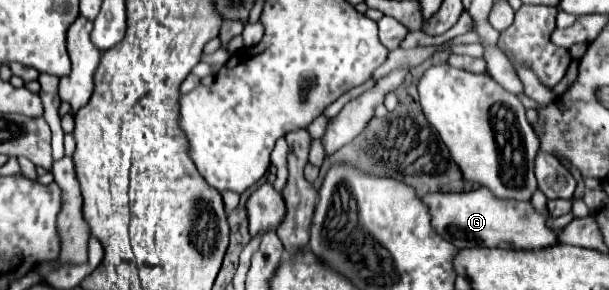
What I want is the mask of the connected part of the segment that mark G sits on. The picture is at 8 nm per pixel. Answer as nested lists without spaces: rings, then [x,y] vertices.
[[[478,188],[472,192],[462,192],[462,194],[426,194],[424,204],[430,208],[432,216],[432,226],[438,230],[438,234],[452,242],[456,248],[504,248],[504,250],[540,250],[540,248],[550,248],[558,244],[558,234],[550,224],[550,218],[546,214],[540,214],[532,202],[514,202],[514,200],[502,200],[494,198],[490,190]]]

